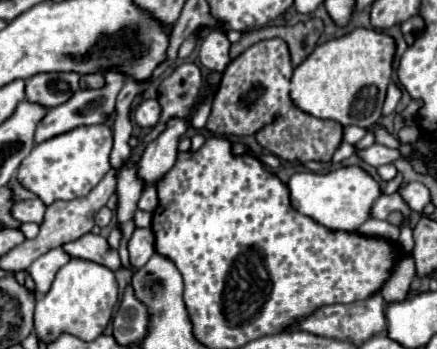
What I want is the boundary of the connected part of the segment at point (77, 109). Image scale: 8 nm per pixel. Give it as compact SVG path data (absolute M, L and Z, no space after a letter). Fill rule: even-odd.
M106 71L104 77L106 77L106 85L102 89L80 89L78 93L74 93L74 97L70 97L70 101L50 109L44 115L44 119L38 123L38 127L36 127L34 143L48 141L50 137L58 137L58 135L68 133L70 129L80 127L80 125L98 125L98 123L104 123L114 113L116 95L118 95L118 91L122 89L122 85L126 81L126 77L122 73L118 73L118 71Z

